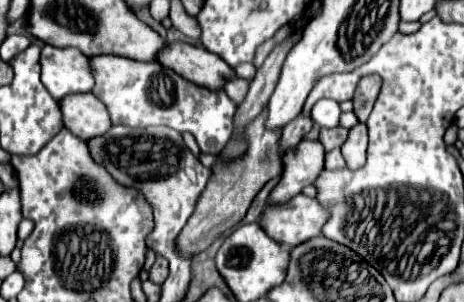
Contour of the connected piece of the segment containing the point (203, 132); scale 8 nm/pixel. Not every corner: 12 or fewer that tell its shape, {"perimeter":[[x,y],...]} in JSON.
{"perimeter":[[92,59],[114,125],[192,133],[218,155],[232,131],[224,91],[160,63]]}

